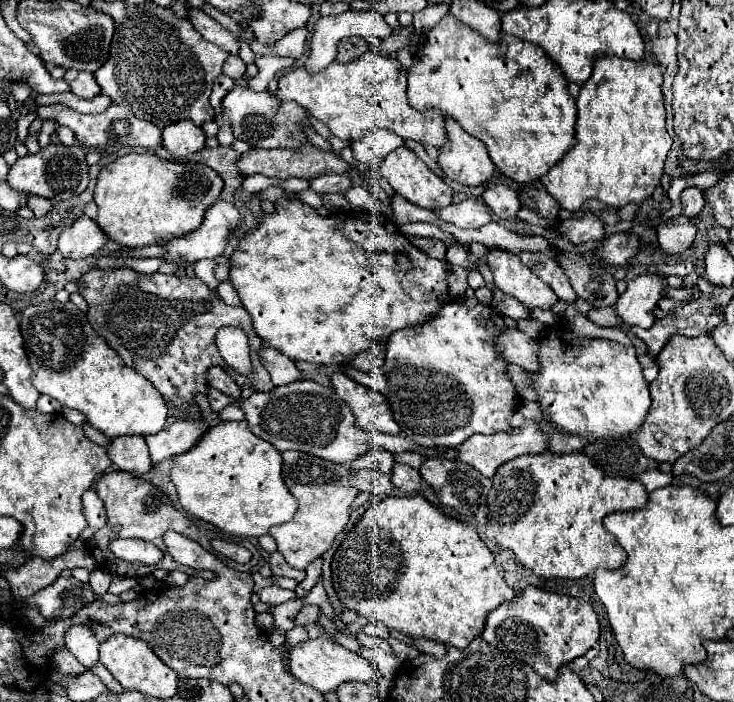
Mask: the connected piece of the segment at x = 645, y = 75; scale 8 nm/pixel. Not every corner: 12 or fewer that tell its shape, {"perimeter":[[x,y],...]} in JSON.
{"perimeter":[[598,57],[576,145],[562,209],[640,205],[672,145],[654,63]]}

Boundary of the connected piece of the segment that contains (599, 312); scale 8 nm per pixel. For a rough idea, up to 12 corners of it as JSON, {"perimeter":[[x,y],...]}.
{"perimeter":[[614,307],[592,309],[592,323],[600,327],[616,327],[620,319]]}

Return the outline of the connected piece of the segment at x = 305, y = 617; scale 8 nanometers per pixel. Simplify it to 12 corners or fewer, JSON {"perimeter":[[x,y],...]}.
{"perimeter":[[316,605],[302,607],[294,617],[294,625],[318,621]]}

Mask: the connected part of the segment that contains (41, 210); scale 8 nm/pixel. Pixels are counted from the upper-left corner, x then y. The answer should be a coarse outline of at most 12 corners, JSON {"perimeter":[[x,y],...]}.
{"perimeter":[[30,195],[26,205],[34,217],[42,217],[54,207],[50,199]]}

